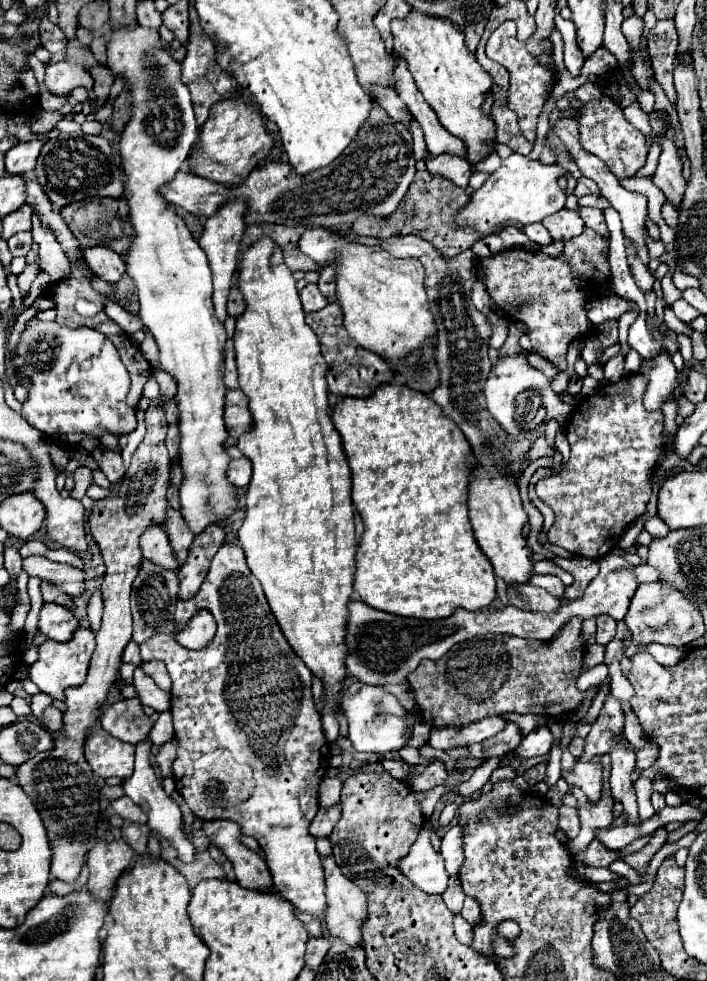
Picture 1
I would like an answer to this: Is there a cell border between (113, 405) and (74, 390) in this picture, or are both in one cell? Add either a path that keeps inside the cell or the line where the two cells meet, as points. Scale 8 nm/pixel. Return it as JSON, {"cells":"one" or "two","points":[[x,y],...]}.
{"cells":"one","points":[[111,387]]}

